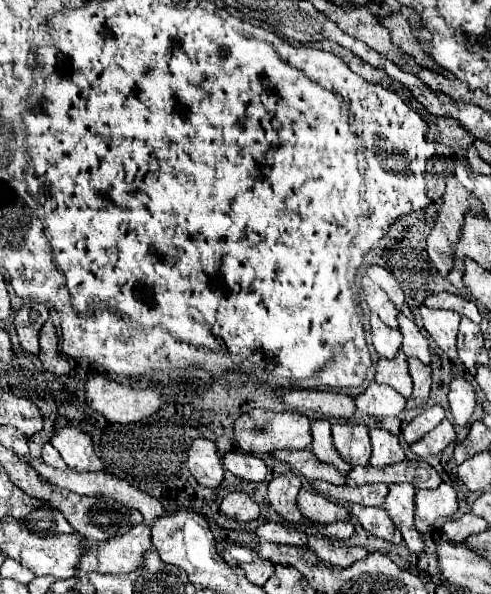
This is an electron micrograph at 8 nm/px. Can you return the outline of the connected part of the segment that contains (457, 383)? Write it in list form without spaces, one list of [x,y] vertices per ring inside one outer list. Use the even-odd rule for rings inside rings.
[[[455,379],[449,391],[449,409],[453,413],[453,421],[459,427],[465,427],[475,409],[475,391],[465,379]]]

